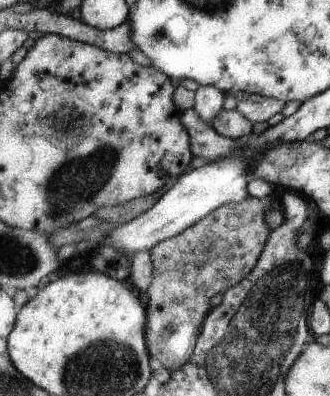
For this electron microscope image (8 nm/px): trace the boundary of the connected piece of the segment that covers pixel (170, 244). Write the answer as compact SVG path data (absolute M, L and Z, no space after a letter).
M254 198L237 203L228 203L210 211L203 219L196 221L181 233L156 243L149 251L152 259L153 279L147 295L146 342L156 365L169 371L178 370L190 361L198 342L201 323L209 311L209 301L213 295L230 289L231 285L242 282L254 269L258 257L265 249L271 229L265 223L265 211L272 209L271 198Z

